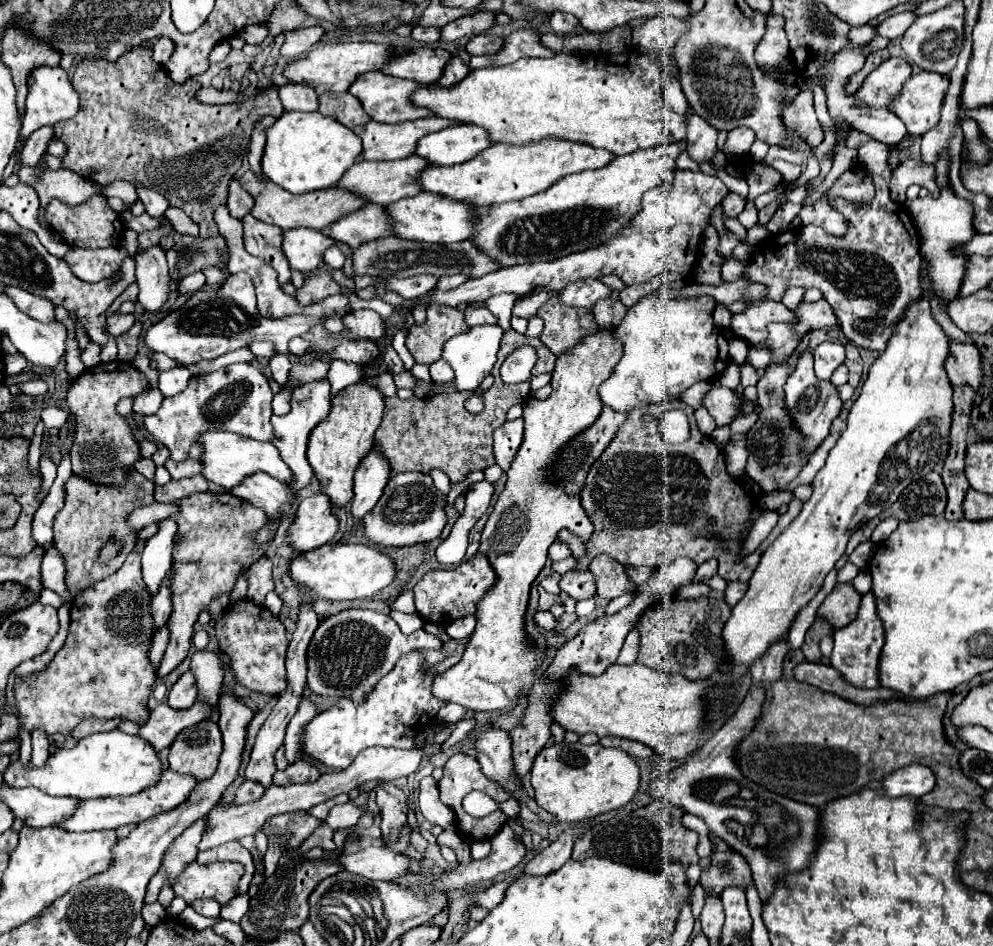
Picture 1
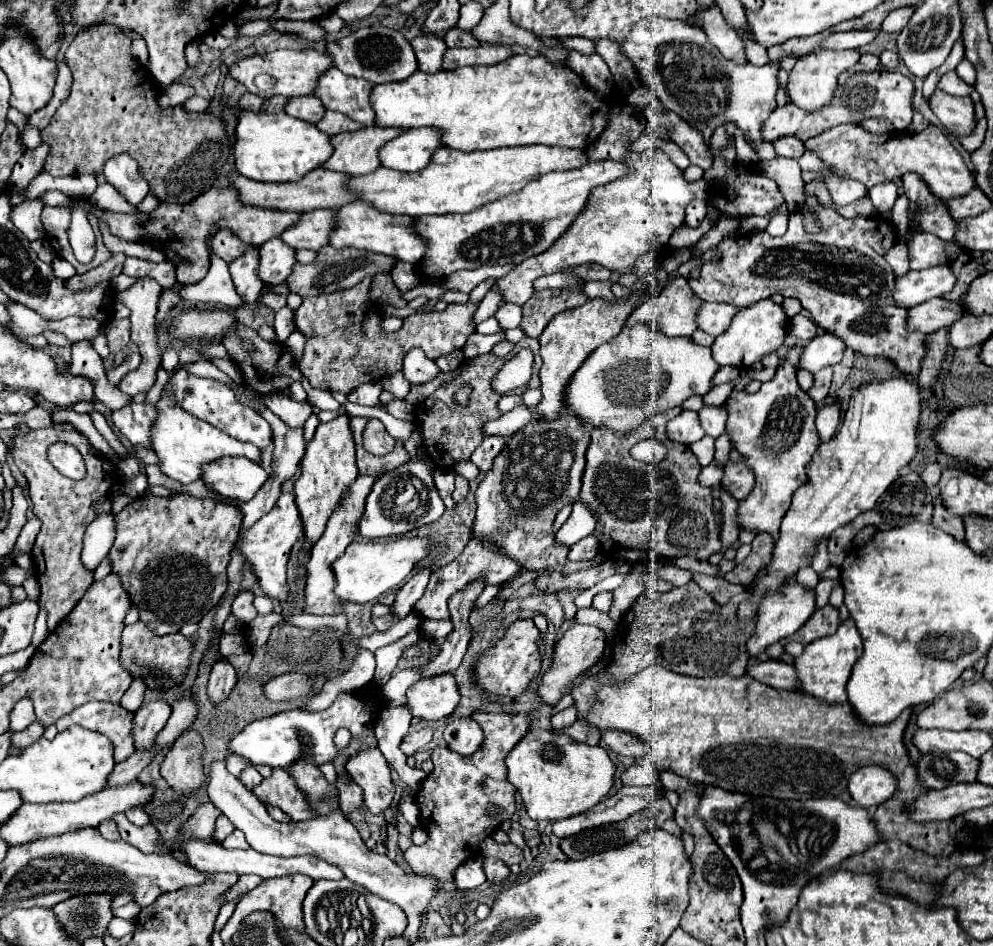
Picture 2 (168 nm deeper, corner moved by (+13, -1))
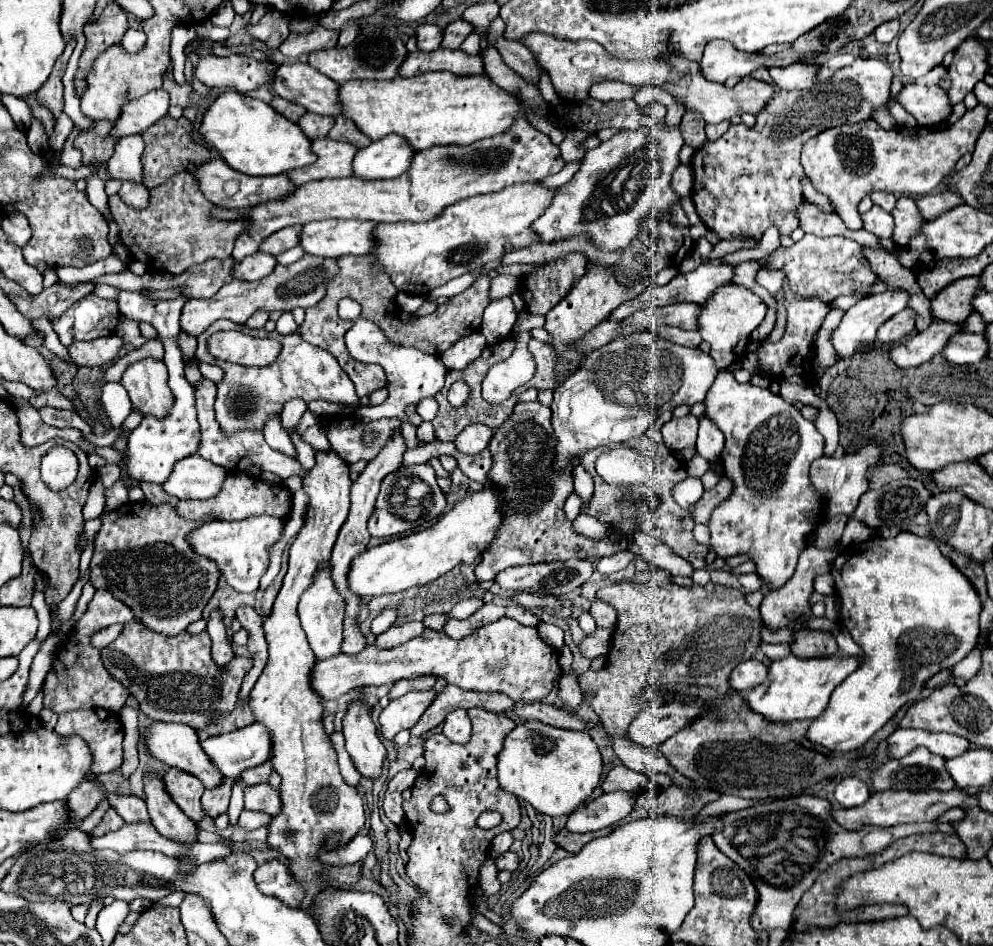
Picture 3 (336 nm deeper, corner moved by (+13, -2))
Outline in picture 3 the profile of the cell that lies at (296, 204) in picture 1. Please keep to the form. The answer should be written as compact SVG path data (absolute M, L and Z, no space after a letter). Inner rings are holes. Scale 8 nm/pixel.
M188 172L174 174L168 182L152 188L150 206L144 210L126 206L118 194L109 197L108 204L122 230L122 244L134 254L134 258L146 262L150 270L164 270L170 274L182 274L192 264L200 264L210 258L230 258L234 238L248 226L246 222L218 222L210 218L212 204L206 202Z

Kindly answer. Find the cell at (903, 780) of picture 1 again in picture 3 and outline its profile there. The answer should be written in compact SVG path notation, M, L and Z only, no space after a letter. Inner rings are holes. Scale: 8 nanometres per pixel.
M844 776L836 784L834 798L840 806L854 808L854 806L860 806L862 802L866 802L870 798L870 786L862 780L858 780L856 776Z

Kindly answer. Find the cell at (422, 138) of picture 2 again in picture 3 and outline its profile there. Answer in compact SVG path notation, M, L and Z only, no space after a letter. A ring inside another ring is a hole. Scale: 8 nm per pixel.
M396 134L382 138L382 142L372 142L370 146L356 152L352 160L352 174L362 180L382 180L396 178L410 166L414 150L402 142Z

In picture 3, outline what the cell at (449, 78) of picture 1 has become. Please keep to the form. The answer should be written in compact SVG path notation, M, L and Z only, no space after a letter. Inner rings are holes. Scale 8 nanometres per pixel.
M418 24L416 26L416 40L418 40L418 48L424 52L436 50L440 48L442 42L442 28L436 24Z

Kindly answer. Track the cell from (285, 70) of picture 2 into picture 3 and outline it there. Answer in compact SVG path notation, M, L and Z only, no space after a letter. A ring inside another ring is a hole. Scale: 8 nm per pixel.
M206 54L198 60L194 74L208 88L232 88L248 92L260 84L272 84L274 64L256 62L250 56L214 56Z

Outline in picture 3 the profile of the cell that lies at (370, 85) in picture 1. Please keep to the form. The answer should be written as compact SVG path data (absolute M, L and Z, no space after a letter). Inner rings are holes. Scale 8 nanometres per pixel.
M288 62L278 66L272 82L274 94L304 106L308 112L338 116L338 84L304 62Z

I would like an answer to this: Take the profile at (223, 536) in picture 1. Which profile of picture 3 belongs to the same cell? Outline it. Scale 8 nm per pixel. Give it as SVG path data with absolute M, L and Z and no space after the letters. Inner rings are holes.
M128 502L110 514L102 514L102 526L94 538L90 584L96 590L112 590L112 596L130 606L134 610L134 616L150 630L158 630L162 634L180 634L192 622L202 618L202 610L212 598L220 578L218 568L208 558L198 558L186 542L186 534L196 526L200 526L200 522L186 522L184 518L178 518L170 504L154 506L150 502Z

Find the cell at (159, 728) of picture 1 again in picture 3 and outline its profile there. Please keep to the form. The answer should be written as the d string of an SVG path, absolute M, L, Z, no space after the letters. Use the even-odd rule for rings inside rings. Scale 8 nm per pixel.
M88 708L88 710L74 710L74 712L62 712L58 714L58 722L54 728L56 734L60 736L80 736L92 754L92 774L106 774L112 772L122 764L122 740L124 740L124 730L122 722L114 716L114 712L108 712L104 708Z

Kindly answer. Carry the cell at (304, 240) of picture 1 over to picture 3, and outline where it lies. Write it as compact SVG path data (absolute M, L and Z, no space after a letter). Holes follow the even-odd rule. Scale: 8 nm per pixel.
M250 254L242 262L236 262L232 266L232 278L236 280L258 280L270 274L270 270L276 266L276 258L270 254Z

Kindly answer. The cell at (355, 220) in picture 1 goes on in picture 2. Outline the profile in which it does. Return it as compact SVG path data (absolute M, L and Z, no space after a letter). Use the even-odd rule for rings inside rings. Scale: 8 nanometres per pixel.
M314 209L302 215L302 219L282 233L282 241L286 241L294 249L322 249L330 241L330 233L336 227L336 211L334 209Z

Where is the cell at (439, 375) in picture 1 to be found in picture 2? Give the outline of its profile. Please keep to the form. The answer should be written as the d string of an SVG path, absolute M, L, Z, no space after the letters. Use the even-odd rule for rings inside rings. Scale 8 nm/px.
M410 349L410 353L404 357L402 373L412 385L420 385L434 379L440 371L436 369L436 363L422 353L422 349Z

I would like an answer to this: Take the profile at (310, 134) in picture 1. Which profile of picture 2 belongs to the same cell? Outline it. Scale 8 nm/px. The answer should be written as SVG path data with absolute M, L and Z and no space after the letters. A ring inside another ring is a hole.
M240 111L240 121L236 127L236 169L240 175L264 181L264 183L290 183L300 181L306 173L318 169L334 153L330 137L316 125L290 117L286 113L268 115Z

